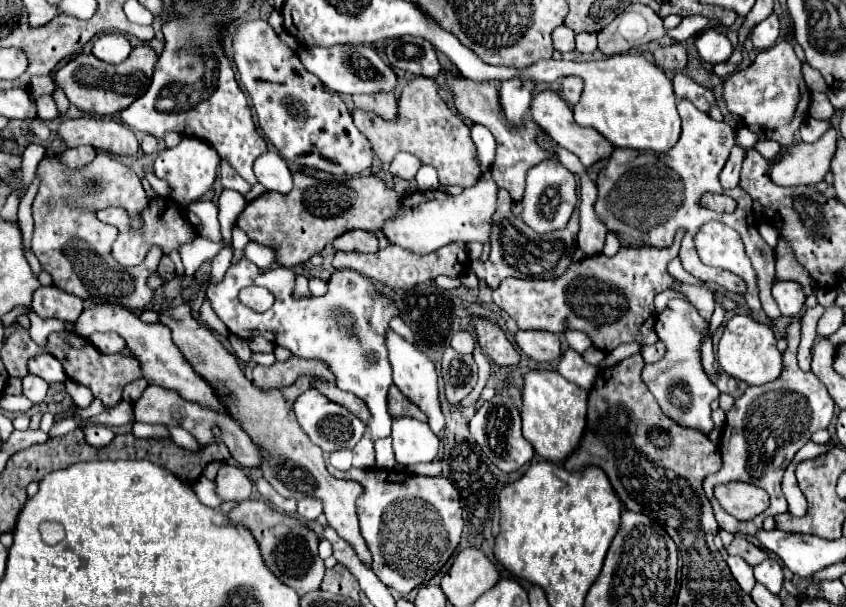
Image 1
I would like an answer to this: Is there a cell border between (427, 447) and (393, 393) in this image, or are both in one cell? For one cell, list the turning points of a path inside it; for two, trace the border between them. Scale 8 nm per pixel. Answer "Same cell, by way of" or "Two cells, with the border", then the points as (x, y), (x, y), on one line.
Two cells, with the border (393, 419), (410, 417), (415, 418), (416, 420), (421, 420), (422, 422), (427, 422)

